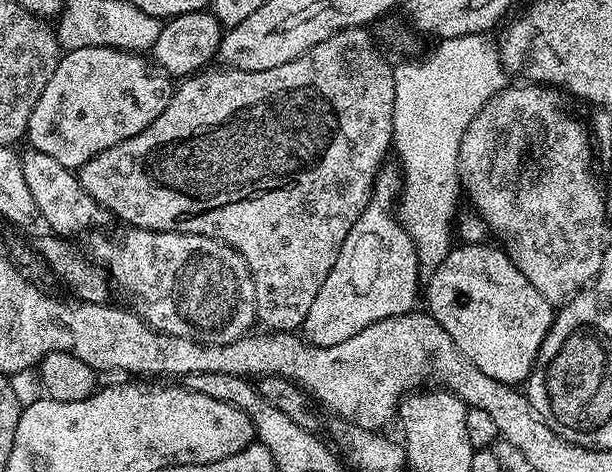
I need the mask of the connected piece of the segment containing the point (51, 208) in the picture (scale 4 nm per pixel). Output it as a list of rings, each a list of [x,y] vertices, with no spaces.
[[[27,146],[21,152],[24,181],[36,201],[41,222],[46,222],[51,232],[63,237],[73,236],[72,233],[96,231],[105,228],[112,221],[109,211],[102,208],[94,198],[88,196],[86,190],[79,185],[77,174],[71,168],[60,165],[60,161],[48,157],[48,153],[40,153],[34,147]]]

